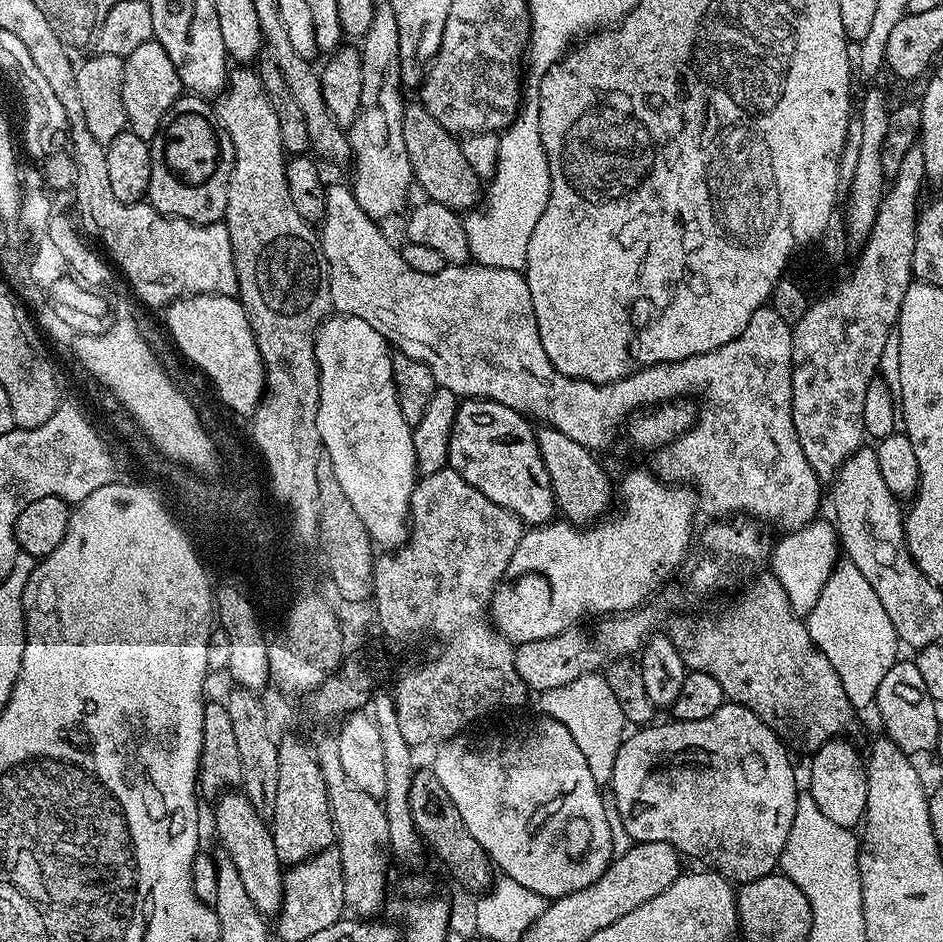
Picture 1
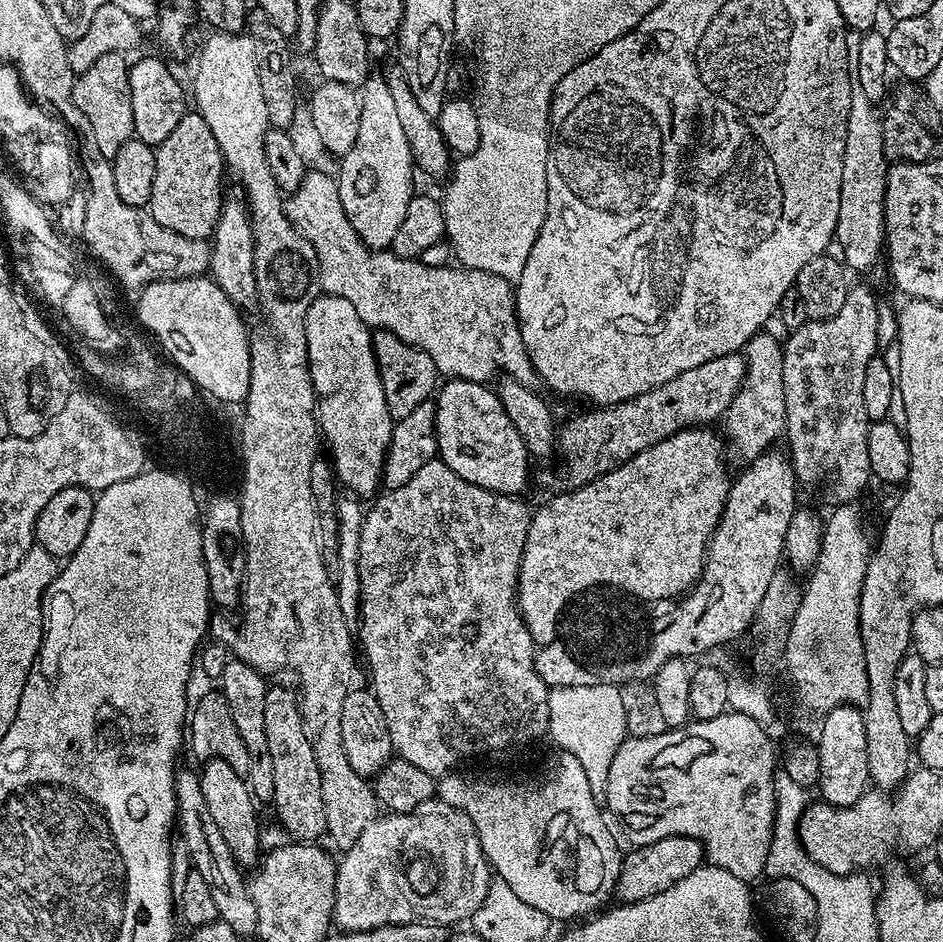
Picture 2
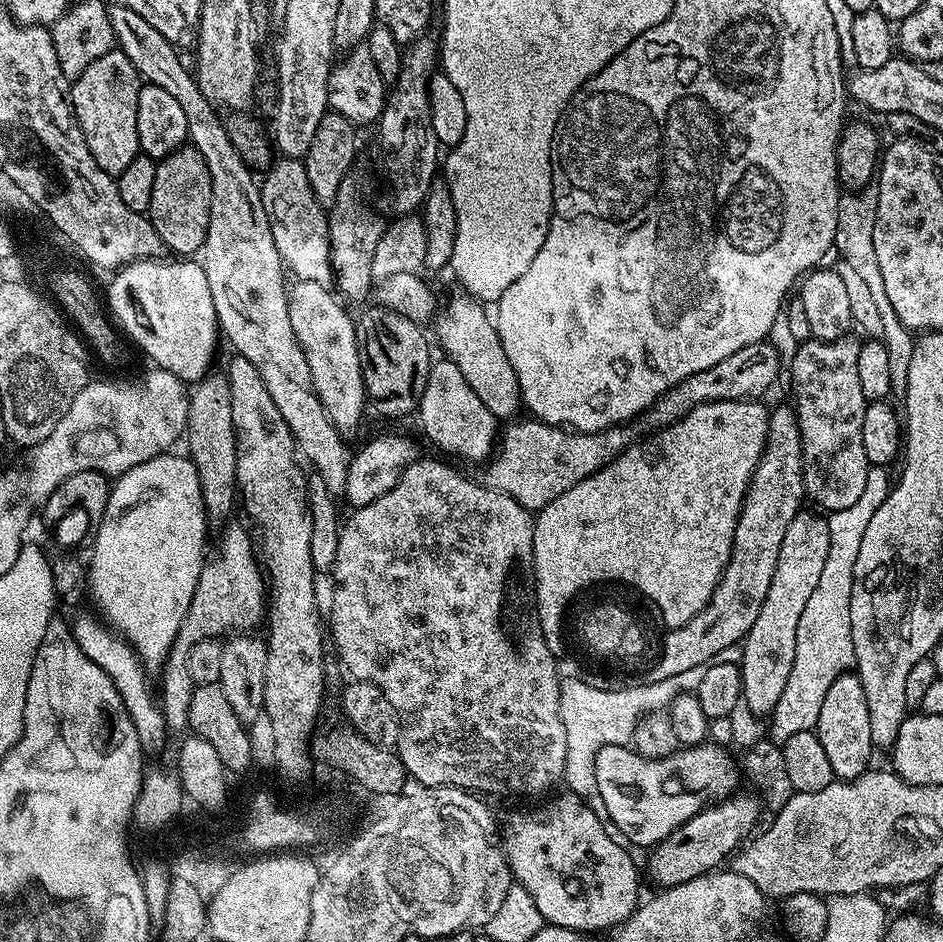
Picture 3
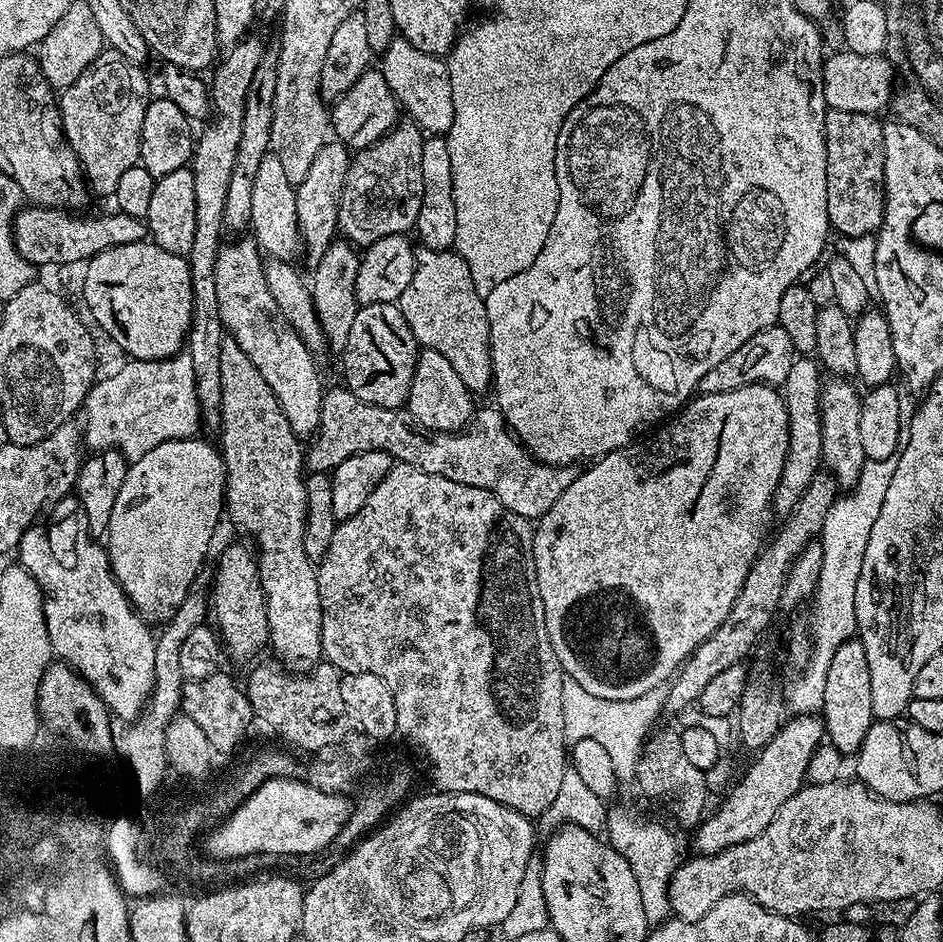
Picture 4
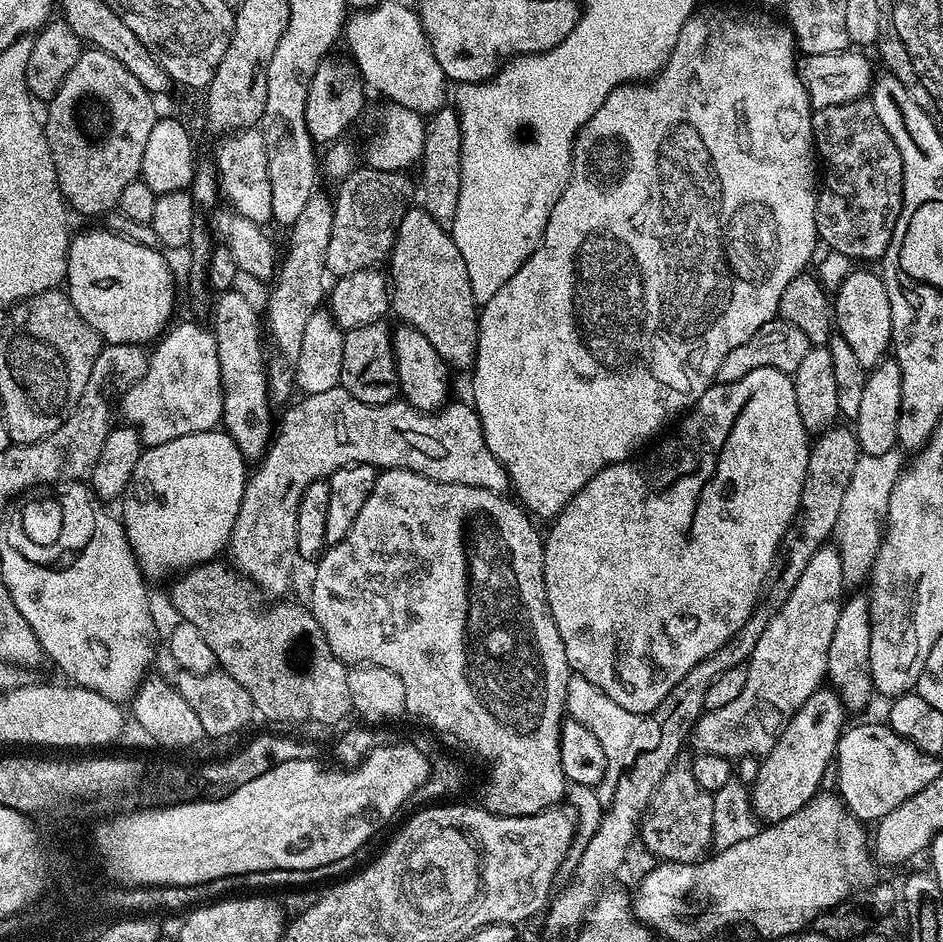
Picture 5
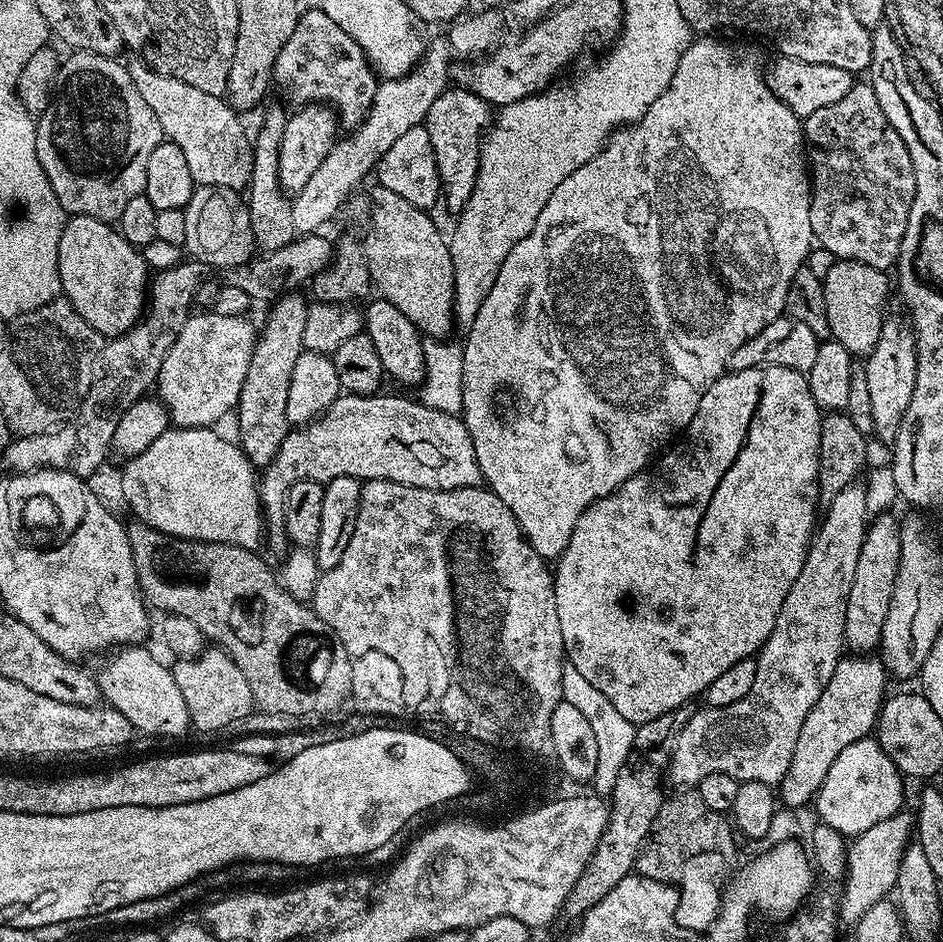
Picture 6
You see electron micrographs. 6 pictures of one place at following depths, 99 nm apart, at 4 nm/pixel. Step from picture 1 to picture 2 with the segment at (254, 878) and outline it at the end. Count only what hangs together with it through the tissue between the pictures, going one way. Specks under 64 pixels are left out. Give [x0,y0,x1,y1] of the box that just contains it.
[199,760,262,870]

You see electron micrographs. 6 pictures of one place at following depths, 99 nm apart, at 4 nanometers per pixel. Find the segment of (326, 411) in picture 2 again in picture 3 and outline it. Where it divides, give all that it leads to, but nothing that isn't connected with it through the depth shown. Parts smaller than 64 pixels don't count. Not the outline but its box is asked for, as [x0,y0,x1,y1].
[287,279,366,434]

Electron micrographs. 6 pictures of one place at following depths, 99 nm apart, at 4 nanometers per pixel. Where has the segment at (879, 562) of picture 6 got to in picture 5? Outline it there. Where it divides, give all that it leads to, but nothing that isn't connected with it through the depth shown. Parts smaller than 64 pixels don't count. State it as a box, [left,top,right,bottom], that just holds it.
[827,595,874,713]

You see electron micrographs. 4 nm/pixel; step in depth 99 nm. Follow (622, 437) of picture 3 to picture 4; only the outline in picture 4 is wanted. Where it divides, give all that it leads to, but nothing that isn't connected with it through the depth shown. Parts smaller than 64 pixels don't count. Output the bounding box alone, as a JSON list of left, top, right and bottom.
[306,386,577,522]

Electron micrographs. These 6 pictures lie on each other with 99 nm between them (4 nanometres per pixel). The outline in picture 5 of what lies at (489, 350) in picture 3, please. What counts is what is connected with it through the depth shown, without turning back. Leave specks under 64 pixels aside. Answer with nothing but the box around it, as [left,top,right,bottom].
[391,206,478,369]

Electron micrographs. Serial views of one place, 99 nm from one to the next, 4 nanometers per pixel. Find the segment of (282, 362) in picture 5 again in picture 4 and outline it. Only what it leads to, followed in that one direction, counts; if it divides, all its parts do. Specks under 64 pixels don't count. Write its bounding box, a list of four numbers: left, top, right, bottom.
[295,142,352,262]

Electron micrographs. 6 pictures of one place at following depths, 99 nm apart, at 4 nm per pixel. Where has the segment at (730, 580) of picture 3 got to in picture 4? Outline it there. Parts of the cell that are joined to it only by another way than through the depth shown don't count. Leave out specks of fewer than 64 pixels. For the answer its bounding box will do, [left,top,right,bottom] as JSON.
[772,358,821,514]

